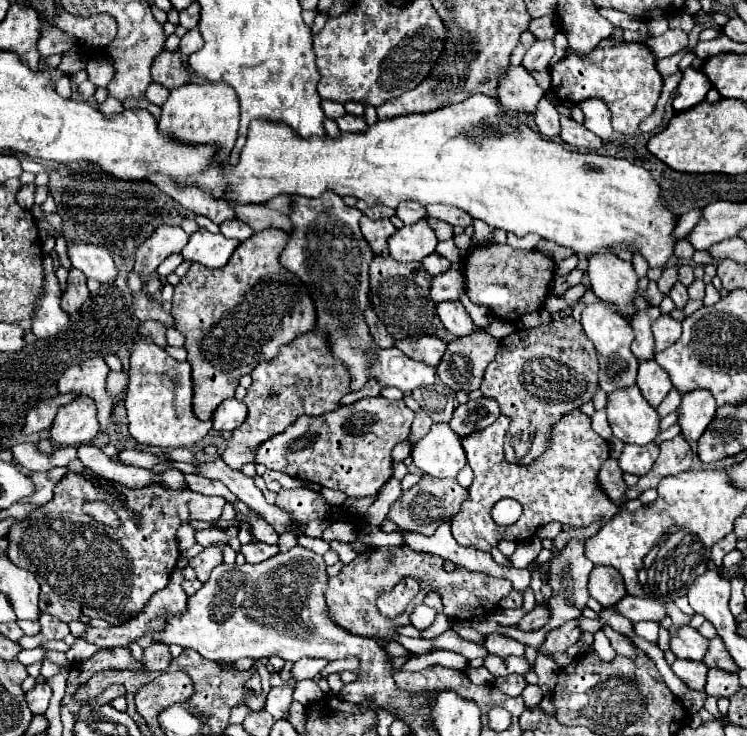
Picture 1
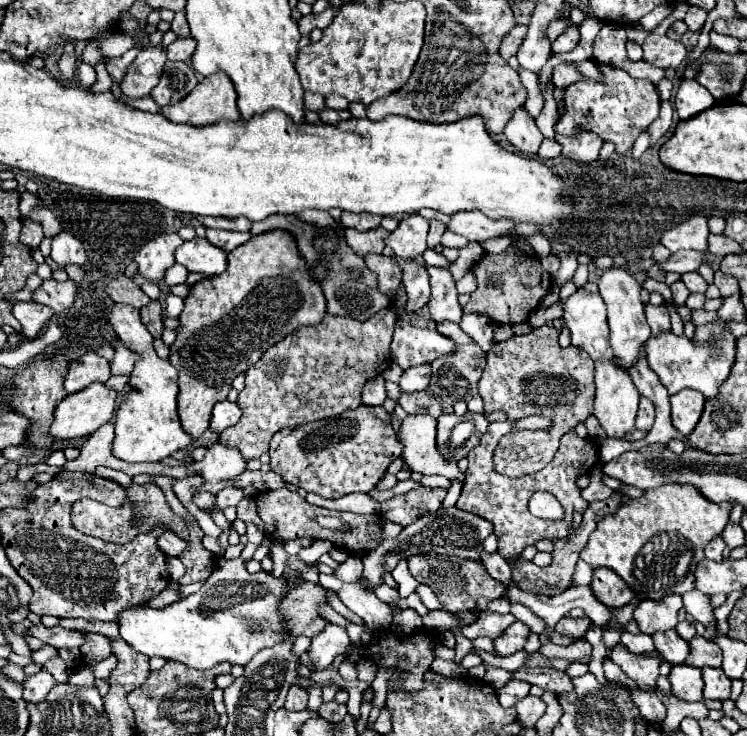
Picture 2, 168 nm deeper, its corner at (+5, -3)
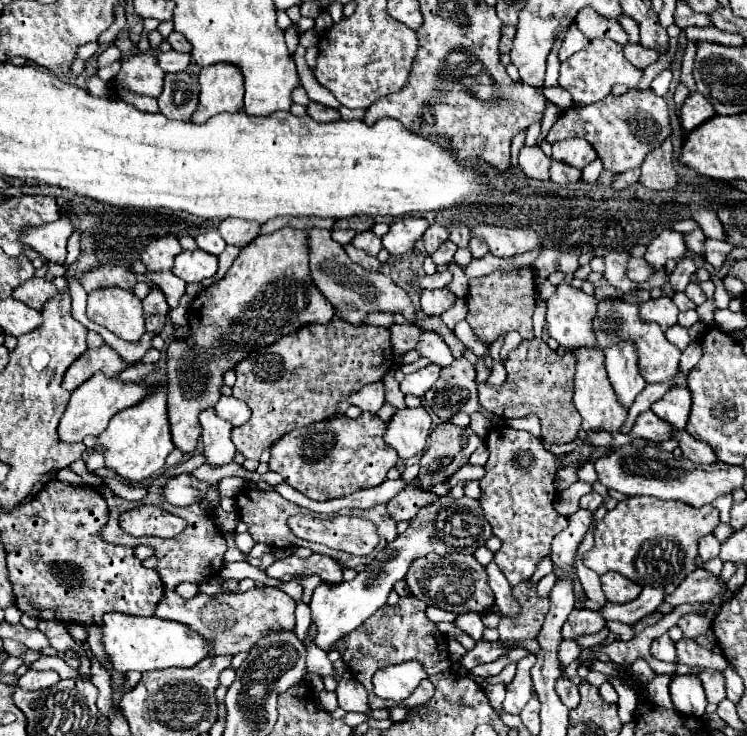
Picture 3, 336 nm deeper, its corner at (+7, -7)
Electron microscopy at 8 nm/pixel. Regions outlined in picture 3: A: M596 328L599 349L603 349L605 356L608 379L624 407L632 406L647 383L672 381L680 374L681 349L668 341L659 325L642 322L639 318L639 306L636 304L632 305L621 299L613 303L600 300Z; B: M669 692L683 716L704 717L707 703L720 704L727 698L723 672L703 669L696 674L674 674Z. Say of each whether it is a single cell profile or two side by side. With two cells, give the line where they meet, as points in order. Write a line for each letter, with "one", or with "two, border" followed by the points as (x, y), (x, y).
A: two, border (603, 350), (617, 339), (628, 338), (636, 347), (640, 372), (646, 383)
B: two, border (697, 673), (702, 688), (707, 702)

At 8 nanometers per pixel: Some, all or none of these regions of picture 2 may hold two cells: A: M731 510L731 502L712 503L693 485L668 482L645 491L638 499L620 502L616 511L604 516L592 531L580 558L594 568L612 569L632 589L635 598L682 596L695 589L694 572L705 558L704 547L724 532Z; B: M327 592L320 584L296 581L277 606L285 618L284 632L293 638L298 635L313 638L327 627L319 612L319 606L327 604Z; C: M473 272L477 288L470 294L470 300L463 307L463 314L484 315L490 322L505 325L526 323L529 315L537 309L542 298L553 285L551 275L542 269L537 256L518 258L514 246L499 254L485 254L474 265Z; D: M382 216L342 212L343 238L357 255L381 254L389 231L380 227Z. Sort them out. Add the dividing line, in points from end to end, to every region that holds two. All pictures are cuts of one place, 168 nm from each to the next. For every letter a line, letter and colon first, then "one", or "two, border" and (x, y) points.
A: one
B: one
C: one
D: two, border (378, 225), (376, 228), (363, 231), (352, 227), (345, 228)

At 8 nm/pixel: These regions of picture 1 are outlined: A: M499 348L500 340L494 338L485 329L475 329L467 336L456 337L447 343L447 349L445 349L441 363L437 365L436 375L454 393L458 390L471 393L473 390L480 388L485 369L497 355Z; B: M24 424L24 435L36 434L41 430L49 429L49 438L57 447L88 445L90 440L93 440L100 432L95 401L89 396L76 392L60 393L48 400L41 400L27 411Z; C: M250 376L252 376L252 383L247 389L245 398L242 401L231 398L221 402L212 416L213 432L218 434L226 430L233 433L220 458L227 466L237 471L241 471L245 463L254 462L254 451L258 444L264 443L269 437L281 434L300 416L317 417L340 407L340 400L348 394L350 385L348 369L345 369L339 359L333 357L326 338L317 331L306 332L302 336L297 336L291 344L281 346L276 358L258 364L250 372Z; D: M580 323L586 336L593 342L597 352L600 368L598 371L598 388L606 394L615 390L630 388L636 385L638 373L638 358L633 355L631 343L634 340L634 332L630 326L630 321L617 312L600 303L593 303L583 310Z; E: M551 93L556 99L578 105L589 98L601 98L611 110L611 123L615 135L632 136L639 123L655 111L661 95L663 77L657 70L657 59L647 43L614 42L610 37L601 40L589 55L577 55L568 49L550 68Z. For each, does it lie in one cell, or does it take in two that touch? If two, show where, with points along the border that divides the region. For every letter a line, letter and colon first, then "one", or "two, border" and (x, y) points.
A: one
B: two, border (79, 396), (65, 403), (56, 412), (49, 429)
C: two, border (242, 400), (247, 408), (246, 418), (231, 431)
D: one
E: one

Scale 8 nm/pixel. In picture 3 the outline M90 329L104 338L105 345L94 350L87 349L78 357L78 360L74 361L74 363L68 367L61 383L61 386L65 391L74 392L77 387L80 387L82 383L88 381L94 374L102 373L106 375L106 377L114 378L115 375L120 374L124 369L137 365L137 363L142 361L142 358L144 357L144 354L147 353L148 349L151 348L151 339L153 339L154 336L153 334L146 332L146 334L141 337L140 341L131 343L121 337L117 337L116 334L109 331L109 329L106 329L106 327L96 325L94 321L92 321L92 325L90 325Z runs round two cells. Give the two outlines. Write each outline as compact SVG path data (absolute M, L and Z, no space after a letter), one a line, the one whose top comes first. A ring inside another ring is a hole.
M92 321L92 325L90 325L90 329L103 337L105 345L114 348L114 351L120 355L120 358L131 366L137 365L137 363L142 361L144 354L151 348L151 339L153 339L154 336L146 332L146 334L141 337L140 341L131 343L121 337L117 337L116 334L106 329L106 327L96 325L94 321Z
M108 345L94 350L87 349L78 357L78 360L68 367L61 386L65 391L74 392L94 374L102 373L106 377L114 378L115 375L130 366L120 358L114 348Z

